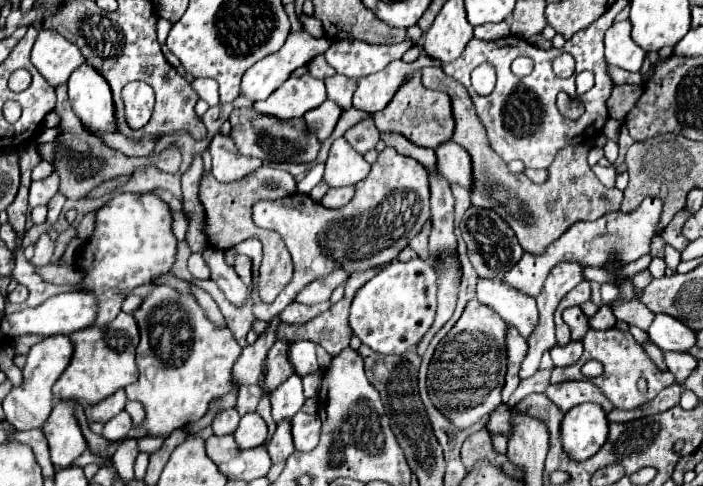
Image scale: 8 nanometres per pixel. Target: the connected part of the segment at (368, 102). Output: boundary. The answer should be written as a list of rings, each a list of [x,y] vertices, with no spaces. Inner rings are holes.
[[[423,51],[415,62],[405,63],[401,60],[393,60],[383,70],[379,70],[371,76],[359,78],[357,90],[353,94],[353,108],[365,110],[367,114],[375,114],[375,112],[383,110],[389,104],[389,100],[393,98],[393,94],[397,92],[397,88],[405,82],[407,74],[411,74],[417,68],[431,66],[431,64],[438,67],[442,65],[439,60],[427,58]]]

